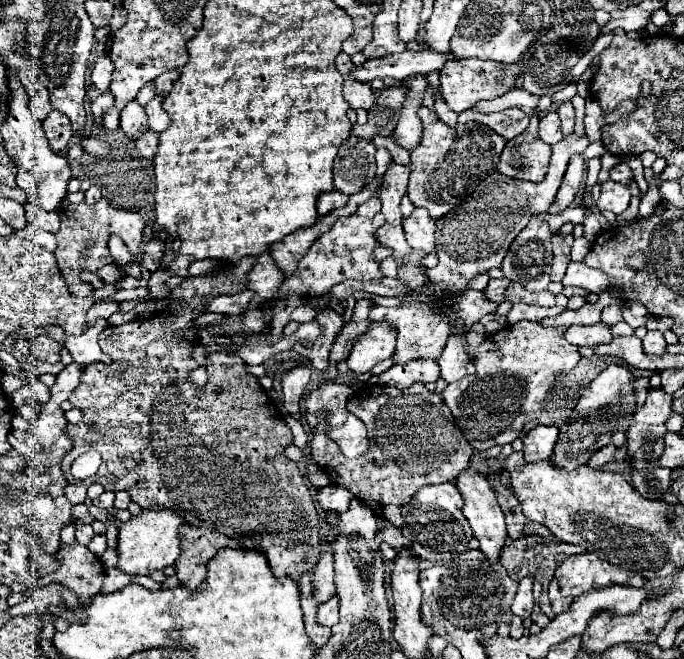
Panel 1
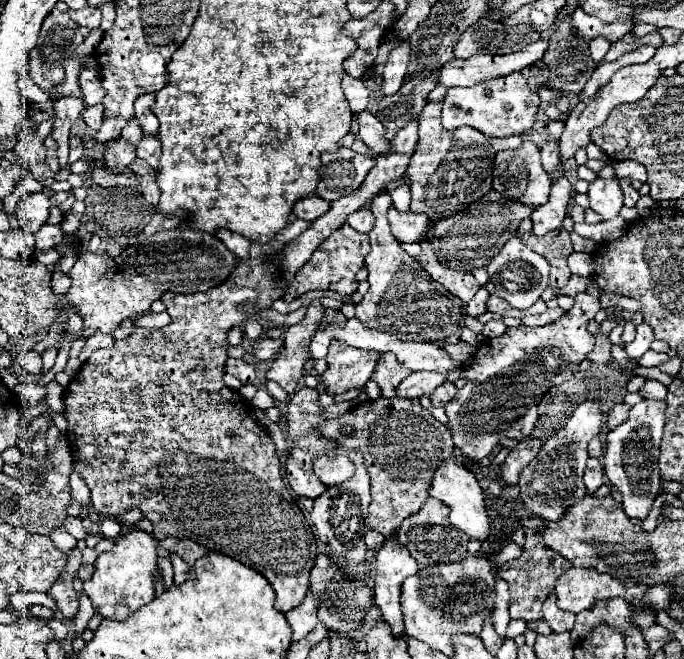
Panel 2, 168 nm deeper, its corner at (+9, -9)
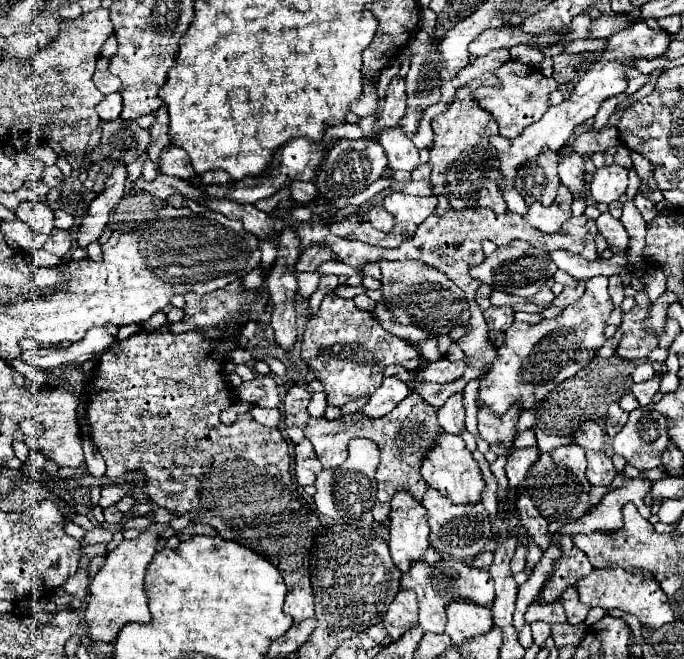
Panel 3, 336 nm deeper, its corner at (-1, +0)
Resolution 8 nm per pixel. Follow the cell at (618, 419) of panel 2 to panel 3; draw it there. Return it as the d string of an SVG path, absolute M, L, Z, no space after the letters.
M612 403L608 407L608 415L606 415L606 433L610 437L614 437L624 427L626 419L628 419L628 413L620 407L620 403Z

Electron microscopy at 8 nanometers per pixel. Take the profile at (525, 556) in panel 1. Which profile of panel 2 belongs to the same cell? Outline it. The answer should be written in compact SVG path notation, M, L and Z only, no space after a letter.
M522 518L522 528L526 532L526 544L524 544L522 556L516 558L516 560L506 562L506 564L502 564L500 568L494 570L498 576L502 576L510 584L510 596L512 596L510 616L512 618L522 618L524 622L537 621L542 618L542 602L544 602L544 598L554 592L554 584L556 584L558 576L562 576L572 566L570 560L564 560L560 554L552 552L544 544L544 540L540 536L542 524L544 522L542 520L536 522L536 518Z

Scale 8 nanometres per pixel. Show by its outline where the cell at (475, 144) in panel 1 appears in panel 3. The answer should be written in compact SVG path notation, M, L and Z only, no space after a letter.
M492 71L458 89L458 99L450 105L450 109L434 119L434 147L430 149L430 185L432 195L444 195L444 187L454 187L454 191L470 191L470 201L474 201L472 205L490 207L496 213L506 213L506 201L502 199L502 191L498 191L498 151L490 143L490 137L498 135L498 125L490 115L486 115L482 107L472 101L472 87L488 83L498 83Z

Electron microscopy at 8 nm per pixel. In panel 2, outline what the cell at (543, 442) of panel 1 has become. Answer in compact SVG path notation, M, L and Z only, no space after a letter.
M524 438L520 440L512 452L506 456L504 464L500 466L500 474L506 480L506 484L516 484L518 482L518 474L532 462L532 458L536 458L538 450L540 450L542 442L536 438Z

